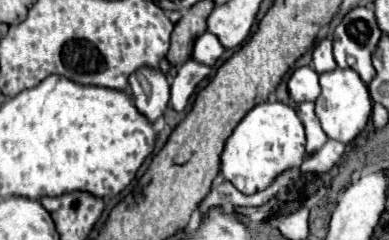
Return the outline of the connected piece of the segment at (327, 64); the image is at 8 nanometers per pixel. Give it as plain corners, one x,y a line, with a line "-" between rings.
324,38
312,52
312,66
318,74
322,72
330,72
336,68
336,62
334,62
334,56
332,56
332,40
330,38

